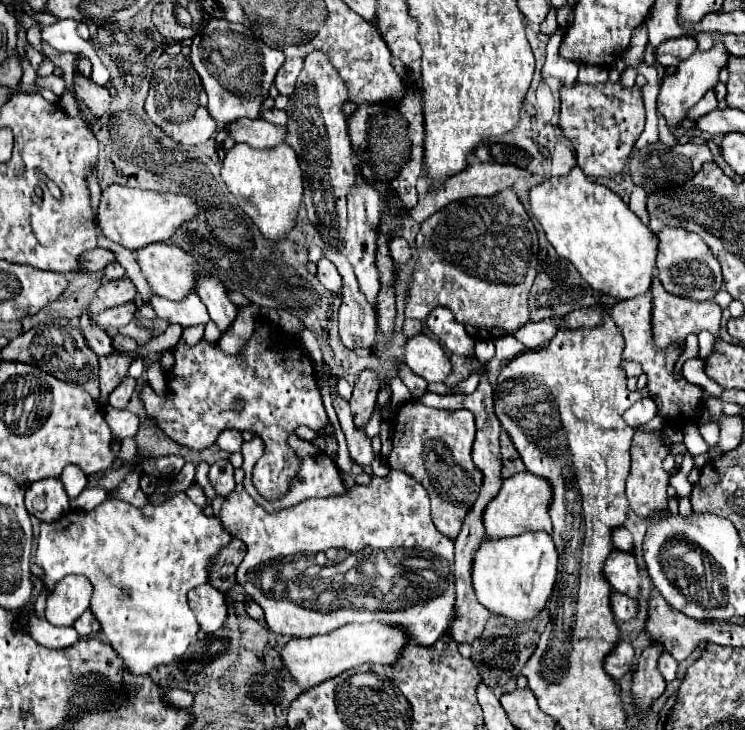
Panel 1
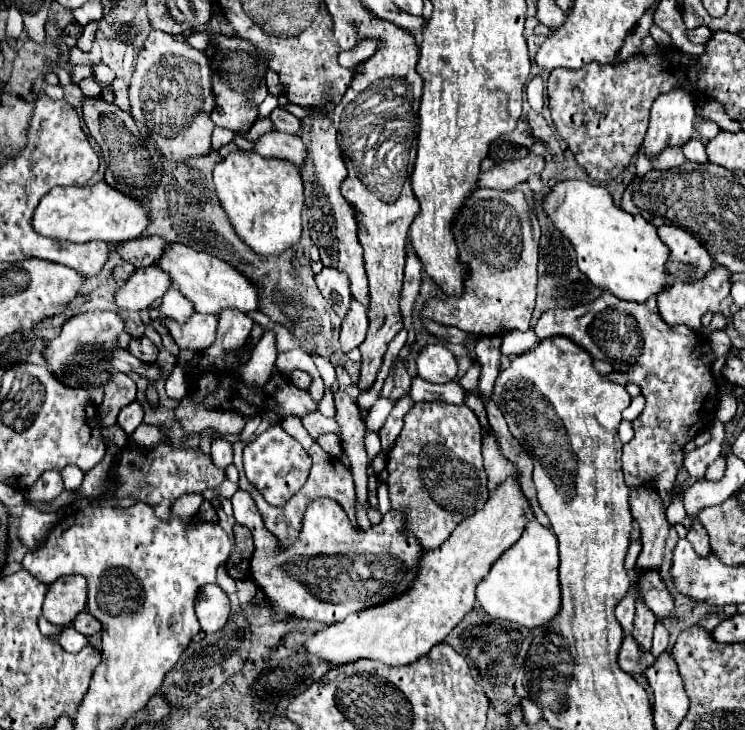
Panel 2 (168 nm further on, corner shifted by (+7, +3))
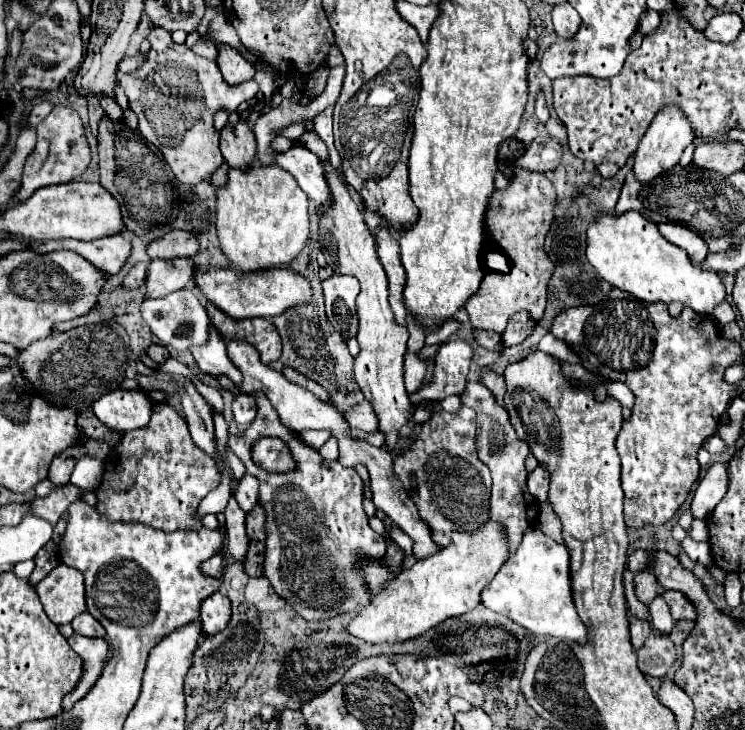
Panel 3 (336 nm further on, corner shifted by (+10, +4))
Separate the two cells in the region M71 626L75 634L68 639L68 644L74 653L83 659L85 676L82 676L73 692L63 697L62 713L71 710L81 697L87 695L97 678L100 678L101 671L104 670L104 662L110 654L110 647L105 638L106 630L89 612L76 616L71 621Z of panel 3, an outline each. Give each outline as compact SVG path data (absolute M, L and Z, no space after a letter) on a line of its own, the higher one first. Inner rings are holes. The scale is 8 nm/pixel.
M83 612L76 616L71 621L71 626L75 633L81 634L81 636L87 637L106 637L106 630L103 629L101 623L98 620L95 620L89 612Z
M75 633L68 639L68 644L83 659L85 676L82 676L73 692L63 697L62 713L71 710L81 697L87 695L97 678L100 678L104 662L110 654L108 641L104 637L87 637Z

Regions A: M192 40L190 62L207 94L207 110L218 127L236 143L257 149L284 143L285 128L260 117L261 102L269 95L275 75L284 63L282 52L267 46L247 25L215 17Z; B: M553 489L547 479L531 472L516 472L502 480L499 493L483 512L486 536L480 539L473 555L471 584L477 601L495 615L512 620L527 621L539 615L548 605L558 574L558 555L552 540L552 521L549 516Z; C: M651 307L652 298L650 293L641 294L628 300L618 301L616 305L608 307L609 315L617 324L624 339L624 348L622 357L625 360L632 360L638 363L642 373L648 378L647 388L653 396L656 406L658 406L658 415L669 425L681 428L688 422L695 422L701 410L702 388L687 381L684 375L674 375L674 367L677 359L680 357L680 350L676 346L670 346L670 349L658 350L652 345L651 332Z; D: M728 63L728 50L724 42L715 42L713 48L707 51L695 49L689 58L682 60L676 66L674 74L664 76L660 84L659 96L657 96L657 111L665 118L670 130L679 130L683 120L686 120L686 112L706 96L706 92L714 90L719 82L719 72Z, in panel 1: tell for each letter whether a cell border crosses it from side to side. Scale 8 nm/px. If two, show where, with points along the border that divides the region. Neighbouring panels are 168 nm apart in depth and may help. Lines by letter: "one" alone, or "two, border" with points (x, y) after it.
A: two, border (260, 117), (239, 117), (228, 122), (223, 128)
B: two, border (550, 535), (543, 530), (532, 530), (524, 531), (519, 535), (503, 537), (486, 536)
C: one
D: one

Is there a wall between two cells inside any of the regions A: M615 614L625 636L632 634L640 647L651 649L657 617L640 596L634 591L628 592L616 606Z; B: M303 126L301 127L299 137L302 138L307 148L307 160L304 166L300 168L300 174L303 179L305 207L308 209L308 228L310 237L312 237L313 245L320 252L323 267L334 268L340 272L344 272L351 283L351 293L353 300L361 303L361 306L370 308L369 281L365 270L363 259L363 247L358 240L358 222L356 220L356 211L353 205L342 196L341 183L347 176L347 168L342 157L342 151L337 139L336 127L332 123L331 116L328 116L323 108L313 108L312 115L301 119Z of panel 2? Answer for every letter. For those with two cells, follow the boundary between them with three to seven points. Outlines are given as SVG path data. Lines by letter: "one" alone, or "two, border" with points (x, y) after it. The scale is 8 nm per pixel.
A: two, border (636, 595), (634, 597), (632, 633)
B: one

